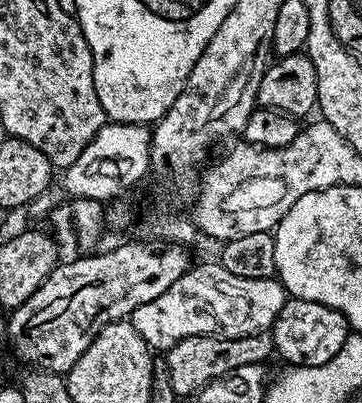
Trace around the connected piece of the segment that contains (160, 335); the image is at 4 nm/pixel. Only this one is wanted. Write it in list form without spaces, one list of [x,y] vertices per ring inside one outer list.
[[[221,262],[202,263],[191,266],[189,271],[184,273],[184,277],[180,277],[180,281],[172,281],[172,285],[168,289],[164,289],[164,293],[160,293],[160,297],[156,297],[156,301],[148,301],[148,305],[140,305],[135,311],[128,316],[128,321],[136,329],[136,333],[140,333],[140,337],[144,337],[144,341],[158,353],[165,353],[172,349],[172,345],[176,345],[176,341],[184,341],[184,337],[200,337],[201,335],[216,335],[224,339],[239,339],[245,335],[256,335],[266,333],[271,330],[276,321],[276,317],[280,313],[280,309],[285,305],[288,298],[288,292],[279,283],[277,278],[272,279],[253,279],[252,277],[236,277],[236,273],[228,273],[228,269],[224,269]]]

